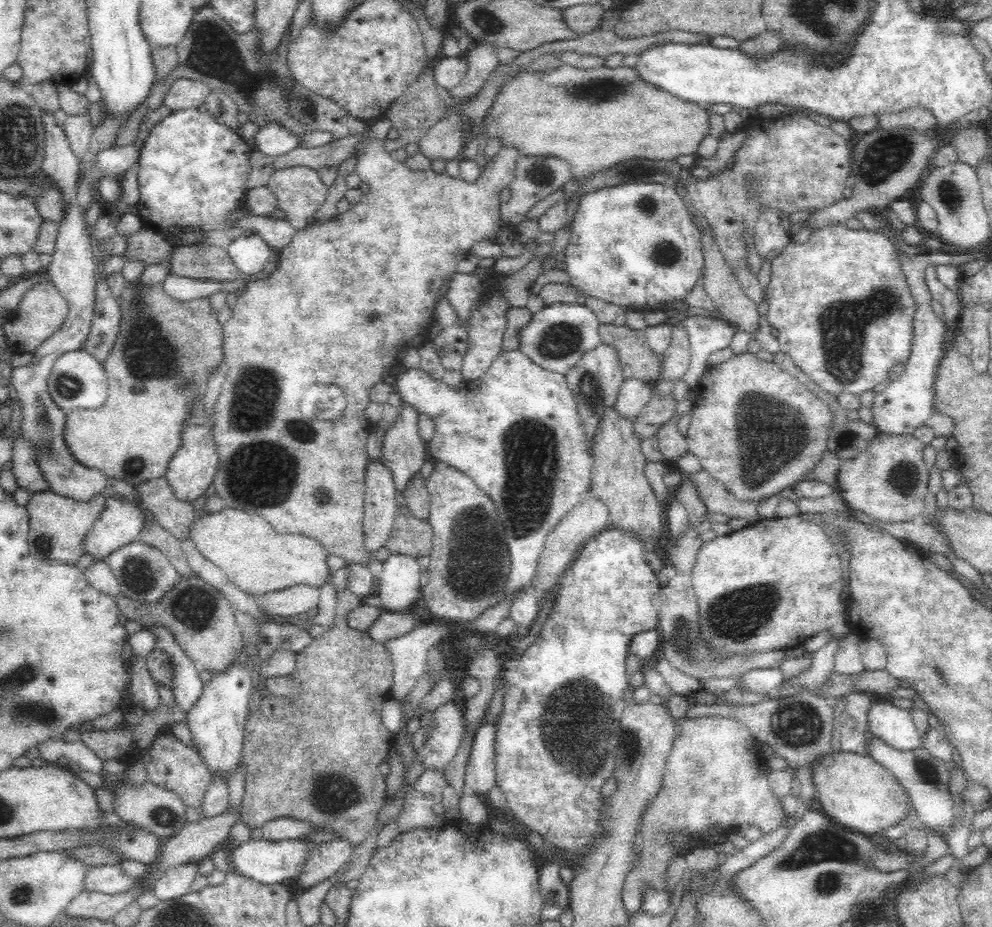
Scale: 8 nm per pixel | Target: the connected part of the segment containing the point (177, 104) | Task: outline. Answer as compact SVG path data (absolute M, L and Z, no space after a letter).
M180 78L170 86L162 104L172 111L198 108L206 102L210 90L211 87L204 82Z

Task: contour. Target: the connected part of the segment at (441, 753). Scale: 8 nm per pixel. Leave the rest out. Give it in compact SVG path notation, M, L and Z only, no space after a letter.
M451 699L434 710L434 726L423 746L415 752L421 756L425 770L444 771L456 756L465 735L462 700L451 702Z

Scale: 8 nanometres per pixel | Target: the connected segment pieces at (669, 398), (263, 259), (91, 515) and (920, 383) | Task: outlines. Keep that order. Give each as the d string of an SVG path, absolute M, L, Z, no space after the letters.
M654 387L653 396L650 397L648 404L633 419L633 432L642 441L654 436L656 430L674 416L676 408L677 404L672 392L666 396L659 396L658 390Z
M256 234L237 236L226 249L234 266L247 277L264 269L272 254L272 247Z
M49 489L32 493L32 498L26 504L28 519L30 519L27 546L31 555L47 562L70 565L76 562L80 556L84 556L84 538L105 510L107 498L108 495L100 494L88 502L77 502Z
M897 249L901 262L901 268L908 287L913 294L916 310L912 319L912 346L909 352L909 359L906 362L906 370L898 380L887 381L887 387L884 391L876 394L870 406L873 414L874 427L878 429L879 434L908 434L913 433L915 428L924 426L928 417L934 412L934 375L938 368L940 359L943 357L942 340L945 328L942 324L943 319L936 316L932 310L931 302L933 296L928 290L927 281L925 280L925 270L928 264L970 264L975 255L970 253L954 253L950 250L929 249L920 252L919 255L908 257L904 251Z

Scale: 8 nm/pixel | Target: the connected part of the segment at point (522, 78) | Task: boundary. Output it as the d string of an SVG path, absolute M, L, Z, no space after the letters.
M565 65L548 73L522 71L504 83L486 112L480 129L483 129L487 141L495 135L500 136L503 146L516 148L519 155L550 155L568 161L570 178L579 181L631 158L672 160L683 154L698 154L701 142L710 135L712 116L706 104L678 98L644 83L634 67L602 66L586 70Z

